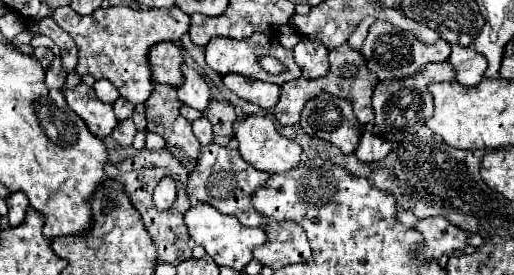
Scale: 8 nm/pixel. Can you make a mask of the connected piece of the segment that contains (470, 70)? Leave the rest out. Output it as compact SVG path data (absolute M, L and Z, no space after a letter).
M451 46L451 58L449 62L455 66L457 72L457 82L463 86L475 86L477 82L483 80L485 76L485 68L487 68L487 60L475 52L473 46Z

